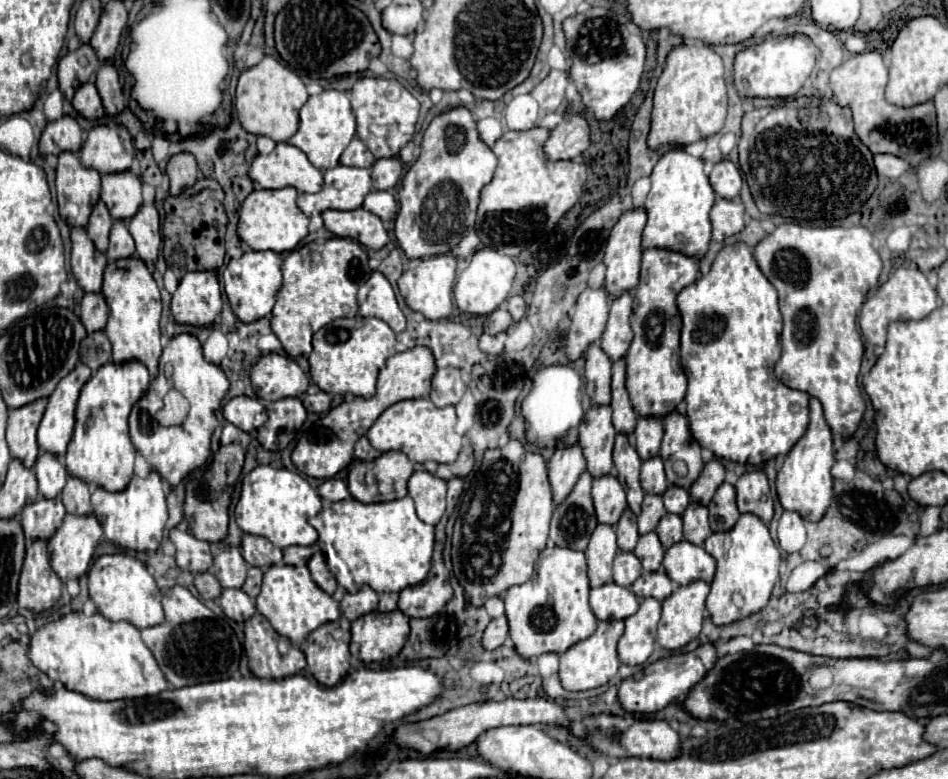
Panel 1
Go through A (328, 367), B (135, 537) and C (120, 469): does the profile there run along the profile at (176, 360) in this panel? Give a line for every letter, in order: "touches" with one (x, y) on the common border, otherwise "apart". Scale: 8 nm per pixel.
A: apart
B: touches (160, 476)
C: touches (128, 417)

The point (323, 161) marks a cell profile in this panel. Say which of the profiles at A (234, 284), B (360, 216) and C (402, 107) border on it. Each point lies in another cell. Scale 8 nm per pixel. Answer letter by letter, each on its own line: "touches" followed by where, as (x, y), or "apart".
A: apart
B: apart
C: touches (355, 118)

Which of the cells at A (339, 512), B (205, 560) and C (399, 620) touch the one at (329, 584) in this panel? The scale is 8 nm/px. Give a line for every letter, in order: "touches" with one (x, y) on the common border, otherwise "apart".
A: touches (327, 566)
B: apart
C: apart

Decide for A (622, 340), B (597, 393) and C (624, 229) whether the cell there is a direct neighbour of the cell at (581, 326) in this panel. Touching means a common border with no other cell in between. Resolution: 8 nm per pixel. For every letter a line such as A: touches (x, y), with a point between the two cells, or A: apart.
A: touches (606, 320)
B: touches (588, 347)
C: touches (606, 291)

